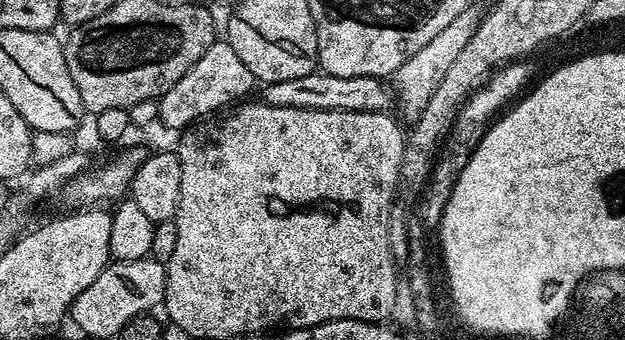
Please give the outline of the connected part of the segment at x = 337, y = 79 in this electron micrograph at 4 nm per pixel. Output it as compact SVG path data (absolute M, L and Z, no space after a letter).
M315 70L304 74L304 78L292 78L288 82L272 82L261 90L261 99L281 108L303 108L304 110L340 110L341 112L380 112L392 104L383 81L376 76L353 76L344 78L331 72Z

